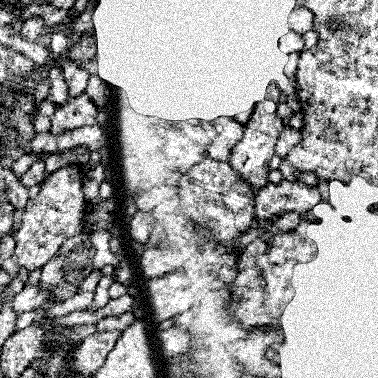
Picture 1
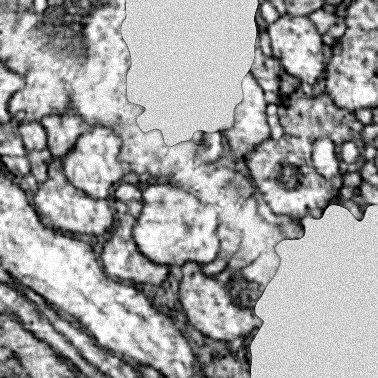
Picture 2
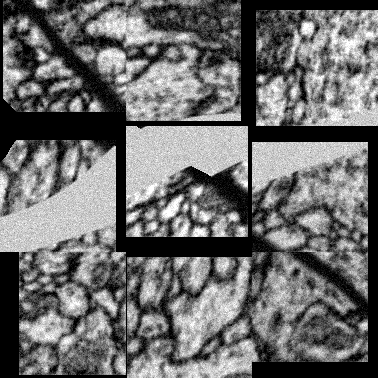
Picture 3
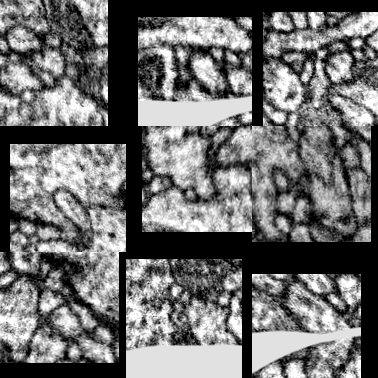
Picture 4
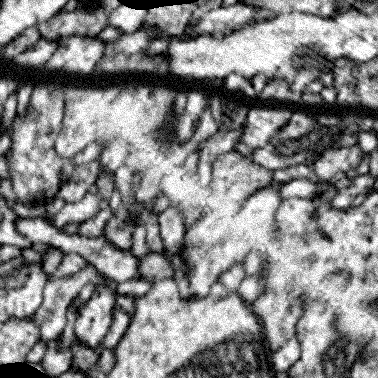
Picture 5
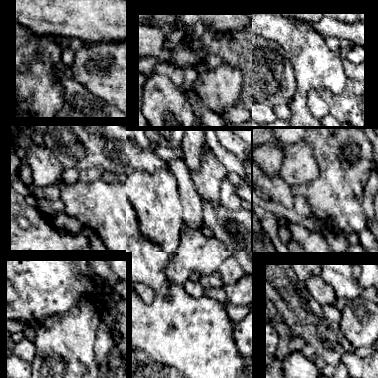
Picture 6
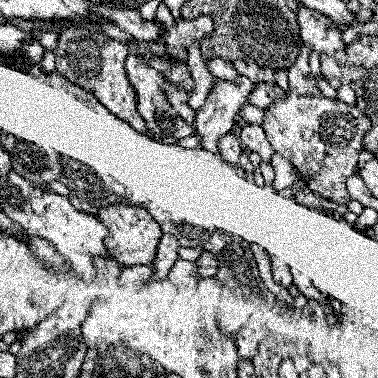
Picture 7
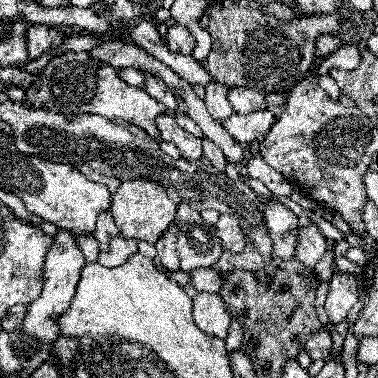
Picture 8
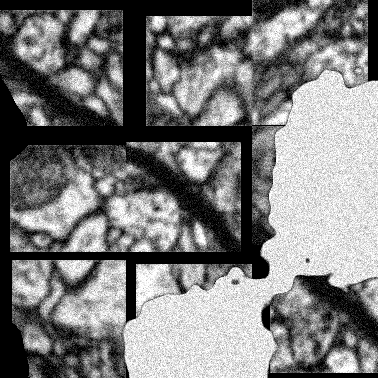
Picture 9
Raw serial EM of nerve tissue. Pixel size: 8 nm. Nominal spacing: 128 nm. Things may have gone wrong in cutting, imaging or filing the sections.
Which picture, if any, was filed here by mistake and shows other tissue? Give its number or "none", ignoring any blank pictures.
2

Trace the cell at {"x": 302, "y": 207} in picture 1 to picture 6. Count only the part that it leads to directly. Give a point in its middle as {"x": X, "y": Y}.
{"x": 47, "y": 171}

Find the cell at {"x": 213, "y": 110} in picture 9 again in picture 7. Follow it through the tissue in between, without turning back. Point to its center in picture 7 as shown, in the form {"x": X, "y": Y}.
{"x": 218, "y": 117}

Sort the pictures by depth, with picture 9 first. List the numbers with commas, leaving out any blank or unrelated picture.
9, 8, 7, 6, 5, 4, 3, 1

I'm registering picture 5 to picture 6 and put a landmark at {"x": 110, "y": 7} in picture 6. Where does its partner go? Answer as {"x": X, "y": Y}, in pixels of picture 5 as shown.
{"x": 293, "y": 39}

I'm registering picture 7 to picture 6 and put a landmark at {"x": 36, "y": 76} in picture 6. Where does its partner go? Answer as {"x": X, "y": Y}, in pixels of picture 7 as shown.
{"x": 27, "y": 59}

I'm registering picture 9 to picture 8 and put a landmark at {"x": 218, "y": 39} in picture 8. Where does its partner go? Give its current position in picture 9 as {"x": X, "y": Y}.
{"x": 217, "y": 74}

